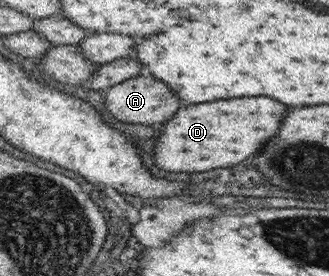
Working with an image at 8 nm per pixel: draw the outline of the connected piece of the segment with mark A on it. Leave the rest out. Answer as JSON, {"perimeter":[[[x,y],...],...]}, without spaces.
{"perimeter":[[[150,76],[128,78],[106,89],[102,95],[104,95],[104,108],[110,112],[112,118],[132,124],[164,122],[166,118],[172,118],[172,114],[180,108],[178,96],[174,96],[164,82],[158,82],[156,78],[152,80]]]}

